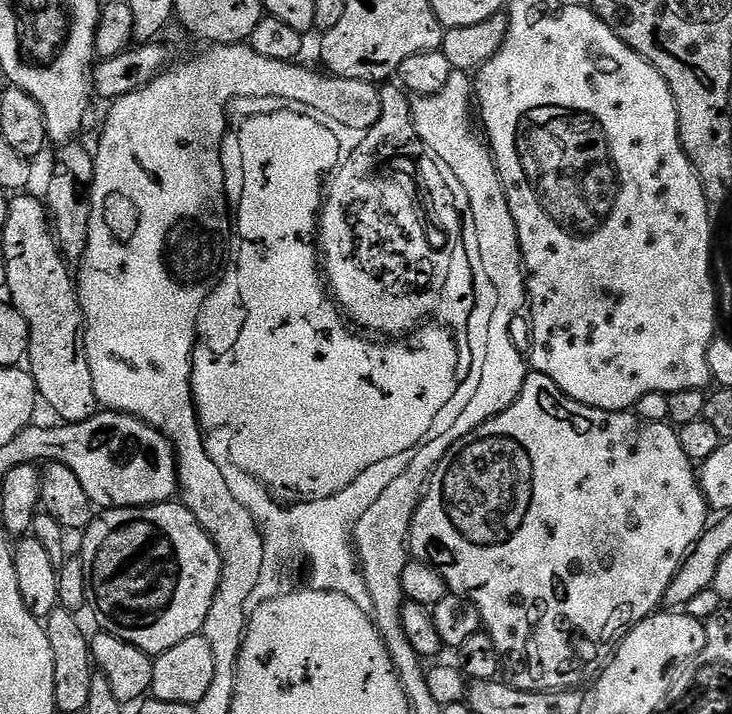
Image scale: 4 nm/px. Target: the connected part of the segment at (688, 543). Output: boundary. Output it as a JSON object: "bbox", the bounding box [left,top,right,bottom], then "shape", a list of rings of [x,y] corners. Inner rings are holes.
{"bbox":[408,371,710,692],"shape":[[[529,371],[528,377],[524,380],[522,390],[518,394],[518,398],[507,410],[496,413],[485,424],[478,426],[458,442],[454,442],[454,446],[450,446],[448,453],[437,462],[426,485],[426,491],[420,497],[420,504],[417,506],[416,513],[412,519],[412,525],[408,531],[408,547],[415,559],[428,561],[429,564],[433,564],[438,570],[438,574],[442,574],[442,578],[448,584],[448,591],[451,595],[465,596],[470,603],[478,606],[478,614],[480,615],[483,631],[490,634],[490,638],[498,650],[502,672],[506,677],[507,683],[513,684],[518,690],[563,692],[565,690],[579,689],[581,687],[579,684],[586,683],[588,679],[589,683],[603,669],[604,665],[611,660],[612,653],[616,650],[616,645],[624,638],[624,633],[629,628],[638,626],[638,622],[642,622],[647,616],[653,615],[663,605],[664,595],[670,586],[670,582],[676,576],[676,571],[680,569],[680,565],[684,563],[684,559],[687,558],[694,545],[700,541],[700,535],[704,532],[705,528],[709,527],[710,519],[708,520],[708,516],[710,517],[710,509],[700,489],[700,477],[697,469],[694,467],[693,461],[689,460],[686,450],[682,450],[680,433],[671,423],[651,424],[640,419],[639,416],[633,414],[631,411],[607,412],[606,410],[591,408],[582,402],[574,402],[574,398],[570,398],[565,394],[553,380],[546,378],[546,374]]]}

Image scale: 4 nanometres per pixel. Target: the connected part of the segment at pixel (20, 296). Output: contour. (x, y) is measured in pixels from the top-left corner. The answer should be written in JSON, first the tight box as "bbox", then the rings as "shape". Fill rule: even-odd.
{"bbox":[2,194,98,424],"shape":[[[16,194],[8,201],[8,217],[6,218],[6,234],[2,238],[2,246],[6,250],[6,278],[8,283],[6,291],[9,292],[10,302],[22,314],[22,318],[26,318],[28,323],[28,355],[26,357],[27,367],[32,373],[34,382],[36,383],[36,390],[41,401],[44,400],[57,412],[61,417],[59,418],[66,424],[77,424],[78,422],[86,422],[86,418],[96,415],[98,405],[96,402],[96,395],[94,394],[94,384],[90,378],[90,368],[84,357],[82,351],[82,313],[80,310],[80,301],[74,283],[73,273],[68,273],[69,265],[66,263],[63,256],[60,254],[60,249],[54,239],[53,233],[50,231],[50,217],[48,215],[47,207],[43,199],[37,198],[36,200],[29,194]]]}

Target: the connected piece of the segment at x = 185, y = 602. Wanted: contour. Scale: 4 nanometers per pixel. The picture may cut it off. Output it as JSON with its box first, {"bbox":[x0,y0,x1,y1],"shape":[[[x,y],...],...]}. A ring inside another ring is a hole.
{"bbox":[78,502,224,658],"shape":[[[180,502],[151,504],[148,508],[109,508],[101,513],[101,516],[99,513],[92,523],[83,529],[84,541],[81,542],[80,552],[78,552],[78,558],[84,564],[84,580],[88,583],[90,608],[92,604],[93,610],[96,611],[97,625],[95,627],[99,631],[114,634],[114,638],[122,638],[122,642],[130,642],[130,646],[138,646],[138,650],[142,650],[153,658],[178,646],[178,642],[186,642],[186,638],[201,635],[204,631],[206,614],[210,614],[210,606],[214,606],[214,598],[218,594],[218,586],[224,573],[224,563],[220,557],[218,546],[214,546],[210,534],[206,534],[206,530],[202,530],[198,518],[194,518],[194,514],[190,514],[190,510]]]}

